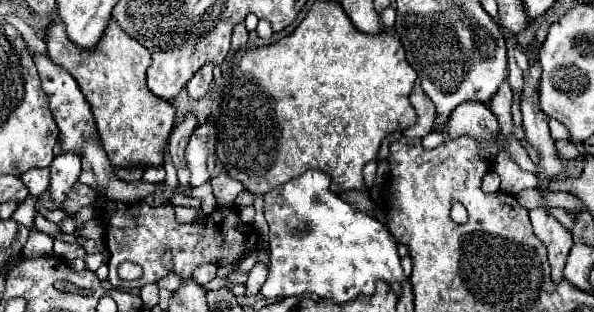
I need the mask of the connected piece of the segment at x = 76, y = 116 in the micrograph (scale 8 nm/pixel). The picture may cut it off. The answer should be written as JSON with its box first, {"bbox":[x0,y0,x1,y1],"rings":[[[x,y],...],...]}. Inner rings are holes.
{"bbox":[28,48,96,152],"rings":[[[28,48],[34,64],[36,64],[36,70],[38,70],[38,76],[40,76],[40,82],[42,82],[42,90],[46,92],[48,96],[48,104],[50,104],[50,112],[52,112],[52,118],[54,122],[58,124],[58,130],[60,130],[60,142],[62,142],[62,148],[64,152],[80,152],[82,150],[82,144],[88,136],[96,136],[96,124],[94,124],[94,118],[92,118],[92,112],[90,112],[90,104],[84,100],[78,84],[74,82],[74,78],[64,72],[60,66],[56,66],[48,54],[38,54],[34,52],[32,48]]]}

